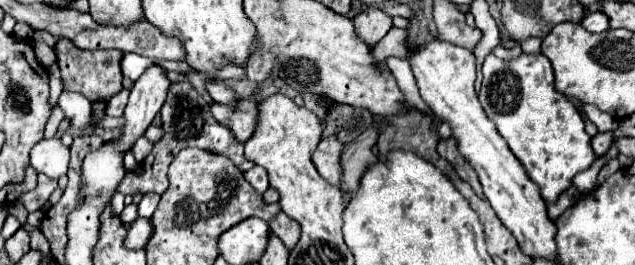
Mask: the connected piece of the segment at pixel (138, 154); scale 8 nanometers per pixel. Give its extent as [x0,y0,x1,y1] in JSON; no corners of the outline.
[132,136,152,162]

